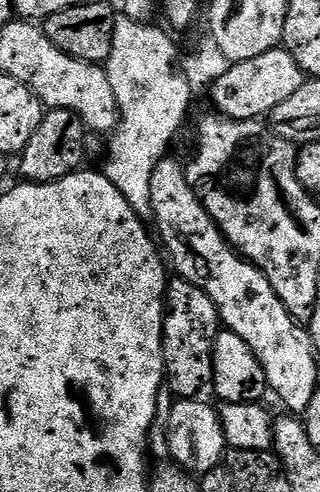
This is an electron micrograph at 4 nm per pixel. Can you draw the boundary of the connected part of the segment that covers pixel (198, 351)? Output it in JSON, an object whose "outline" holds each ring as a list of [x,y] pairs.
{"outline":[[[178,278],[168,283],[163,309],[163,371],[172,397],[198,397],[199,391],[211,384],[213,346],[220,330],[219,311],[205,290]]]}

